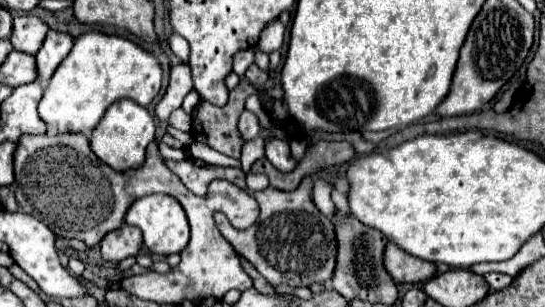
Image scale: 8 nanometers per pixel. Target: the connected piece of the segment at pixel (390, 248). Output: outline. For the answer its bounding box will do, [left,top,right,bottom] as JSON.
[383,243,435,283]

